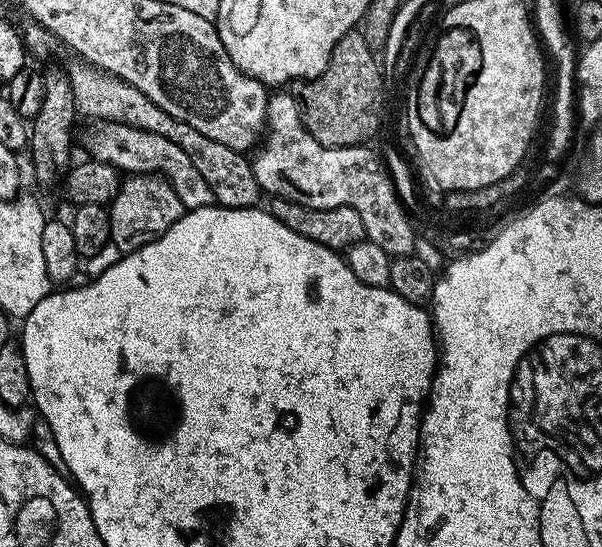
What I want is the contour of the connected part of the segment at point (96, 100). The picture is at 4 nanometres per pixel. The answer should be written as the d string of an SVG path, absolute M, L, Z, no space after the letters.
M82 60L71 61L75 62L65 66L65 73L73 90L76 111L82 117L84 114L87 120L120 122L133 128L157 132L157 136L165 136L165 140L177 144L177 148L181 148L181 152L185 152L185 156L189 156L189 160L197 164L197 172L201 172L205 184L209 184L212 199L218 205L245 208L258 203L261 191L246 153L229 148L225 144L217 144L217 140L209 140L209 136L201 136L197 128L189 128L189 124L169 116L169 112L157 108L157 104L153 104L149 96L145 96L129 83L122 82L114 74L106 74L104 70L98 70Z

